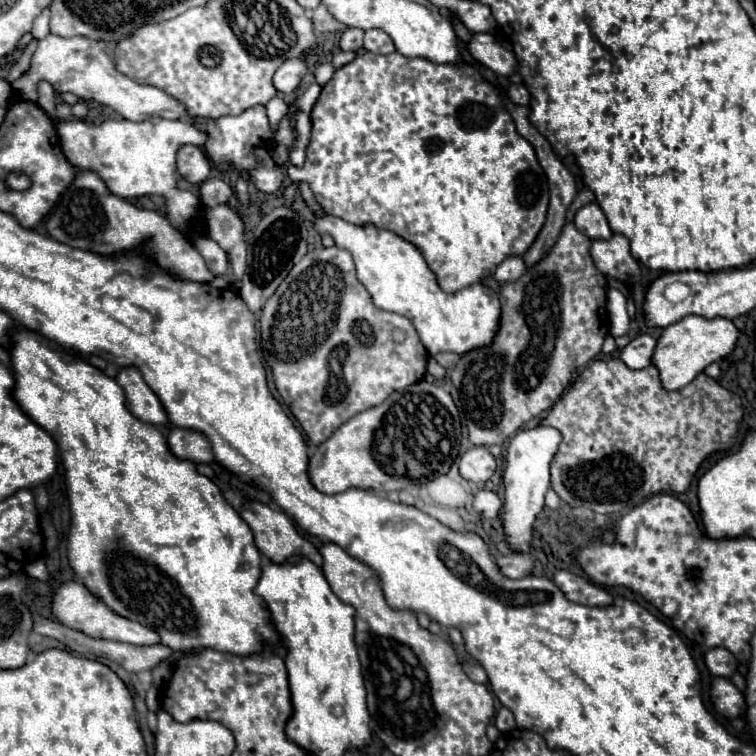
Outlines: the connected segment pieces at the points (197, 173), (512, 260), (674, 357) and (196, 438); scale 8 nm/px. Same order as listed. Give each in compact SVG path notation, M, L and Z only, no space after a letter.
M183 145L177 151L177 171L191 183L203 183L211 173L211 163L199 147Z
M507 257L495 271L495 279L499 283L509 283L509 281L517 281L523 273L527 271L527 265L523 261L523 257Z
M687 315L681 321L665 327L663 335L657 341L655 355L653 355L653 365L661 373L663 387L669 389L669 391L685 387L709 363L727 357L737 347L737 339L739 339L737 327L733 325L731 319L725 319L725 317L705 319L705 317L699 317L699 315Z
M175 427L169 433L167 443L171 445L171 453L175 453L175 457L183 457L183 459L195 461L195 463L213 463L211 445L197 431L187 431L187 429Z

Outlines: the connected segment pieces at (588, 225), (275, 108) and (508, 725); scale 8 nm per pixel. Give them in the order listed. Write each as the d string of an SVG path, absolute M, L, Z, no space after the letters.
M589 203L585 207L581 207L575 213L575 227L587 235L589 239L611 239L613 231L607 223L607 217L603 215L603 211L599 209L597 203Z
M273 97L273 99L267 103L267 115L269 115L269 121L271 121L273 127L281 121L281 117L283 117L285 113L287 113L287 103L285 103L283 99Z
M503 707L495 715L495 725L497 725L499 731L511 731L511 729L515 729L515 717L513 717L513 713L507 707Z

